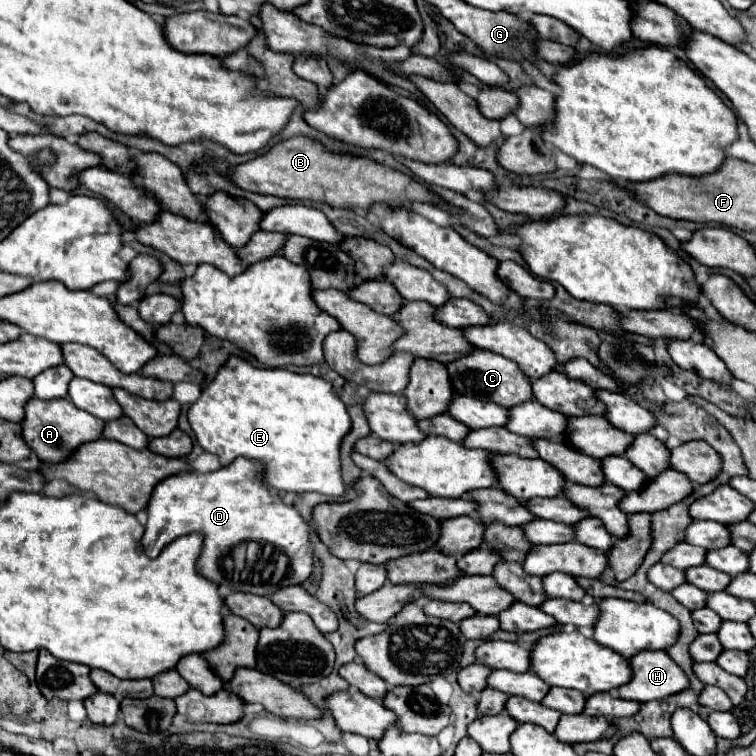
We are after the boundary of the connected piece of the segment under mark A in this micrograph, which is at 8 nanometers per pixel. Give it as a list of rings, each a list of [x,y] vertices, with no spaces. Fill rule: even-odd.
[[[33,397],[25,407],[25,419],[21,427],[23,427],[23,437],[27,445],[37,453],[37,457],[43,463],[57,465],[67,461],[83,443],[103,437],[105,423],[101,419],[95,419],[93,415],[87,415],[87,411],[79,411],[69,399],[41,401]]]

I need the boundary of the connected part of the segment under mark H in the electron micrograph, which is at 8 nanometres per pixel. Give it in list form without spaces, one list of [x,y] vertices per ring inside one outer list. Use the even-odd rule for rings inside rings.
[[[641,651],[631,659],[631,667],[631,683],[617,689],[621,699],[647,703],[689,689],[687,675],[665,651]]]

